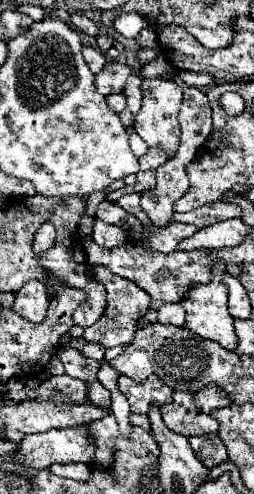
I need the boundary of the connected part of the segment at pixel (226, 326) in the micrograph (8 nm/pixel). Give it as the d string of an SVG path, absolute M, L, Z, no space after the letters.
M223 261L213 263L211 267L211 281L207 285L195 285L191 287L185 297L179 301L183 305L183 309L187 311L187 323L185 327L191 329L193 333L205 337L205 339L213 339L217 343L221 343L225 349L235 349L235 329L233 329L233 317L229 315L229 307L227 307L227 285L221 281L227 275L227 265Z

